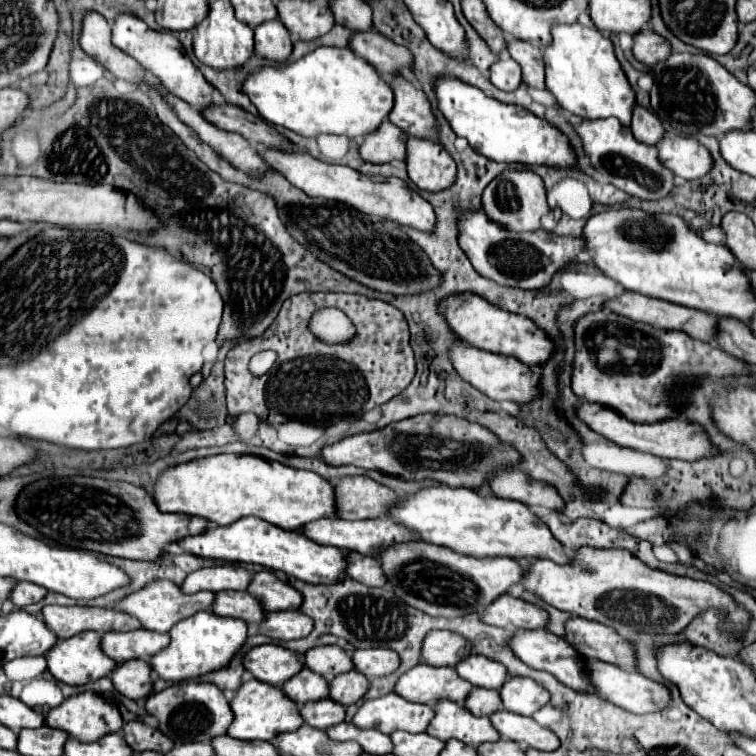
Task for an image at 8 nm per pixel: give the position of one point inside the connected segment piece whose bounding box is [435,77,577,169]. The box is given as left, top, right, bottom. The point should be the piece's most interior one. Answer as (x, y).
(508, 133)

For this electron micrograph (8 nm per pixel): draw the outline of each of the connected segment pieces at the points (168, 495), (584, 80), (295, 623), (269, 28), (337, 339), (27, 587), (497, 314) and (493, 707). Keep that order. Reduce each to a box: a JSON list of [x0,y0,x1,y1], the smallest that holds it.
[[153,455,337,531],[543,23,635,127],[259,611,313,641],[255,21,293,63],[309,307,355,345],[11,581,47,609],[441,293,555,365],[465,687,501,717]]

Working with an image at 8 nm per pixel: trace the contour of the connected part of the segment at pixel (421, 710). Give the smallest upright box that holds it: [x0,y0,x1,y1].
[353,693,433,735]

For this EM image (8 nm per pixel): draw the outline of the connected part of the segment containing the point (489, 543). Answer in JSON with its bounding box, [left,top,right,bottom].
[389,487,571,565]

